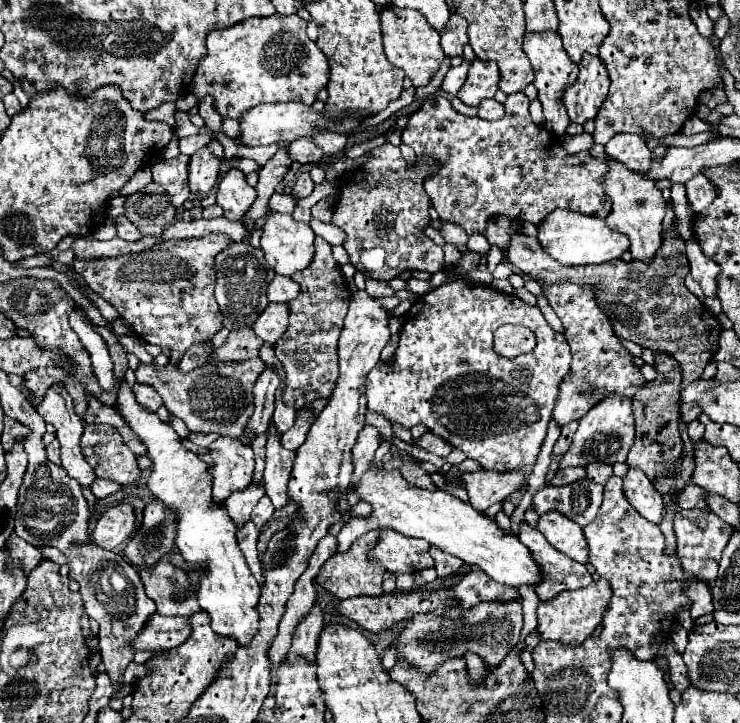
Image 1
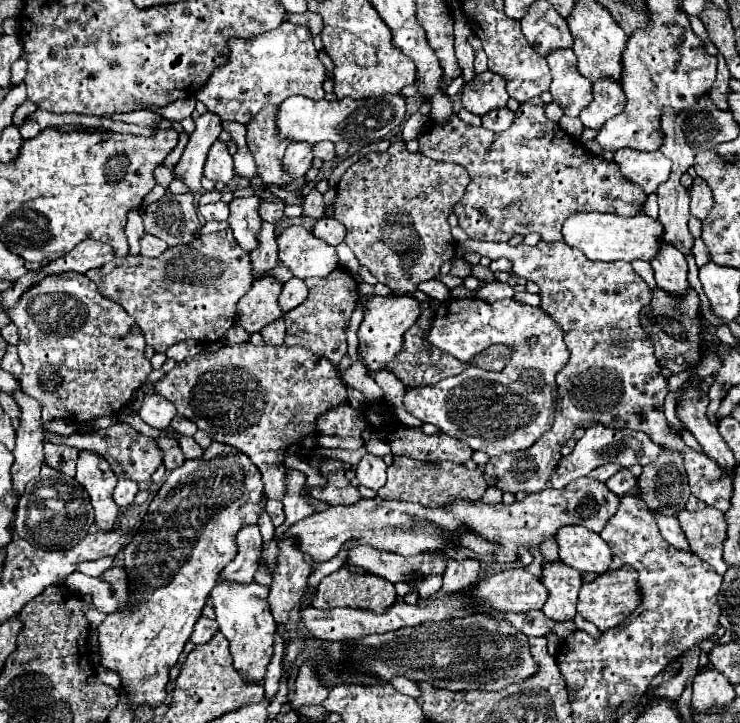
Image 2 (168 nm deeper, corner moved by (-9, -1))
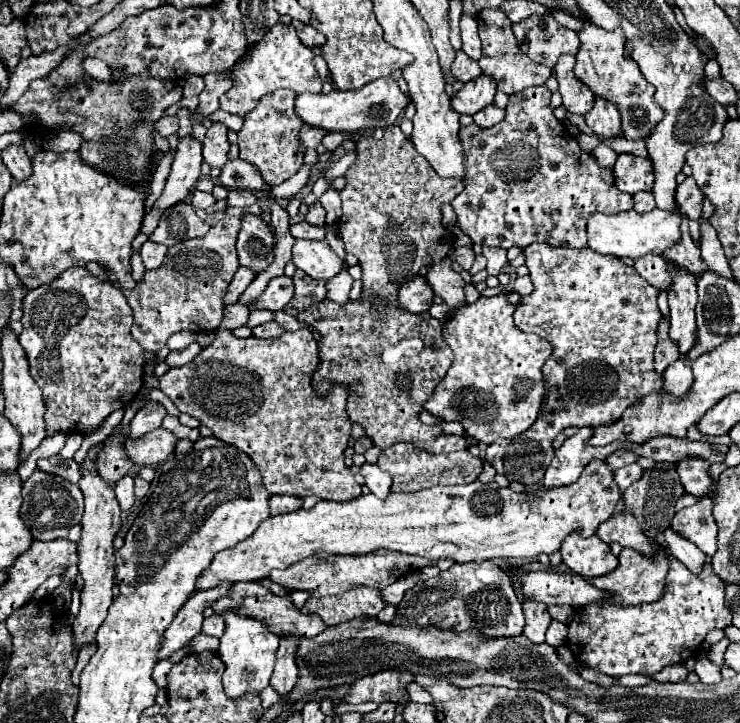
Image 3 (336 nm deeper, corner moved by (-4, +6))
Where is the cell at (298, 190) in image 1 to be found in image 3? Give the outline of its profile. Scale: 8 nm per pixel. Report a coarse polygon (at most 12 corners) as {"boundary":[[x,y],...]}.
{"boundary":[[319,202],[309,206],[307,222],[325,224],[325,210]]}

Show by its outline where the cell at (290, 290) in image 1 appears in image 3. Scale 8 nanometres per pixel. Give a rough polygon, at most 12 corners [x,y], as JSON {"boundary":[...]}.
{"boundary":[[273,278],[255,308],[277,312],[293,298],[293,280]]}

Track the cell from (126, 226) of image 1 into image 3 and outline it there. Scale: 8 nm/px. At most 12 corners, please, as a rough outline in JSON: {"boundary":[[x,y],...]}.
{"boundary":[[147,240],[141,258],[147,270],[163,264],[167,248]]}

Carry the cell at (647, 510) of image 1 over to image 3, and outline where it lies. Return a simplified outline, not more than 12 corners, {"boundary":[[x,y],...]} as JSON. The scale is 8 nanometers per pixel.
{"boundary":[[665,532],[671,554],[699,574],[707,556],[691,542]]}

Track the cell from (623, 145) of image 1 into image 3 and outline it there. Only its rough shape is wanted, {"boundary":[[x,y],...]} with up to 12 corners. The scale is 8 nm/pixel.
{"boundary":[[621,154],[615,186],[627,194],[651,192],[649,158]]}

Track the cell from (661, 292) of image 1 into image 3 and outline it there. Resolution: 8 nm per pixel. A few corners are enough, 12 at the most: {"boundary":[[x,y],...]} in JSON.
{"boundary":[[663,318],[657,330],[655,372],[663,372],[679,358],[669,342],[669,320]]}

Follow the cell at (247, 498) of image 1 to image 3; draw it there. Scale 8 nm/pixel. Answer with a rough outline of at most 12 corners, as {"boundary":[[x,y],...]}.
{"boundary":[[227,582],[195,592],[163,634],[157,662],[201,632],[203,610],[229,590]]}

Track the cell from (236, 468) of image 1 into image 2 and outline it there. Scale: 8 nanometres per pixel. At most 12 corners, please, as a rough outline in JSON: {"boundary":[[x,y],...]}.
{"boundary":[[212,441],[170,471],[124,547],[100,657],[134,705],[170,665],[264,495]]}

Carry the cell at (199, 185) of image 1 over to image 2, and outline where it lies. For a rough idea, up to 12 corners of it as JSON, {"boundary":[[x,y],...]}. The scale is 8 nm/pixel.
{"boundary":[[226,143],[210,147],[204,177],[228,183],[234,177],[234,161]]}

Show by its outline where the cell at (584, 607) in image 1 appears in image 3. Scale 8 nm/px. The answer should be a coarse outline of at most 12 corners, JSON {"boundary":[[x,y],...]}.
{"boundary":[[623,548],[605,578],[609,604],[657,602],[669,572],[667,548],[651,558]]}

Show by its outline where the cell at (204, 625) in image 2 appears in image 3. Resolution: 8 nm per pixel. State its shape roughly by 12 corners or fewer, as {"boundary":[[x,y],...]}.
{"boundary":[[221,614],[203,620],[203,634],[221,638],[225,620]]}

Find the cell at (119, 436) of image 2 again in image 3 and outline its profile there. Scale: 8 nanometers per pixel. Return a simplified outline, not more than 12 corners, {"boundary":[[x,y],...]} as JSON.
{"boundary":[[165,428],[137,442],[125,440],[137,466],[165,462],[177,436]]}

